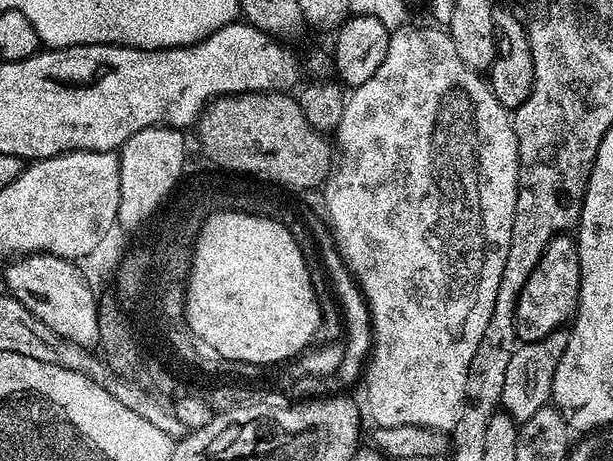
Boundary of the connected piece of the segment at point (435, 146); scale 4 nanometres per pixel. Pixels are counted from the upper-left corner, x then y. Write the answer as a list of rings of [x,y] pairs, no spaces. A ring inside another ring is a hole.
[[[405,24],[392,31],[384,64],[380,64],[380,68],[376,68],[374,75],[364,80],[364,84],[349,91],[344,116],[340,116],[336,131],[336,165],[331,169],[321,193],[326,201],[324,214],[334,232],[334,243],[338,245],[340,256],[350,269],[350,275],[357,280],[370,309],[374,344],[364,371],[364,383],[366,406],[370,409],[371,420],[375,422],[373,425],[389,428],[412,424],[450,432],[454,429],[460,408],[466,402],[468,364],[472,364],[472,355],[480,344],[480,336],[484,336],[484,328],[488,328],[488,320],[496,304],[496,291],[500,289],[500,275],[504,273],[504,260],[508,260],[508,244],[512,244],[512,220],[516,216],[518,199],[518,141],[511,111],[505,110],[500,100],[496,100],[489,81],[460,60],[456,44],[452,44],[445,29],[429,25]]]

